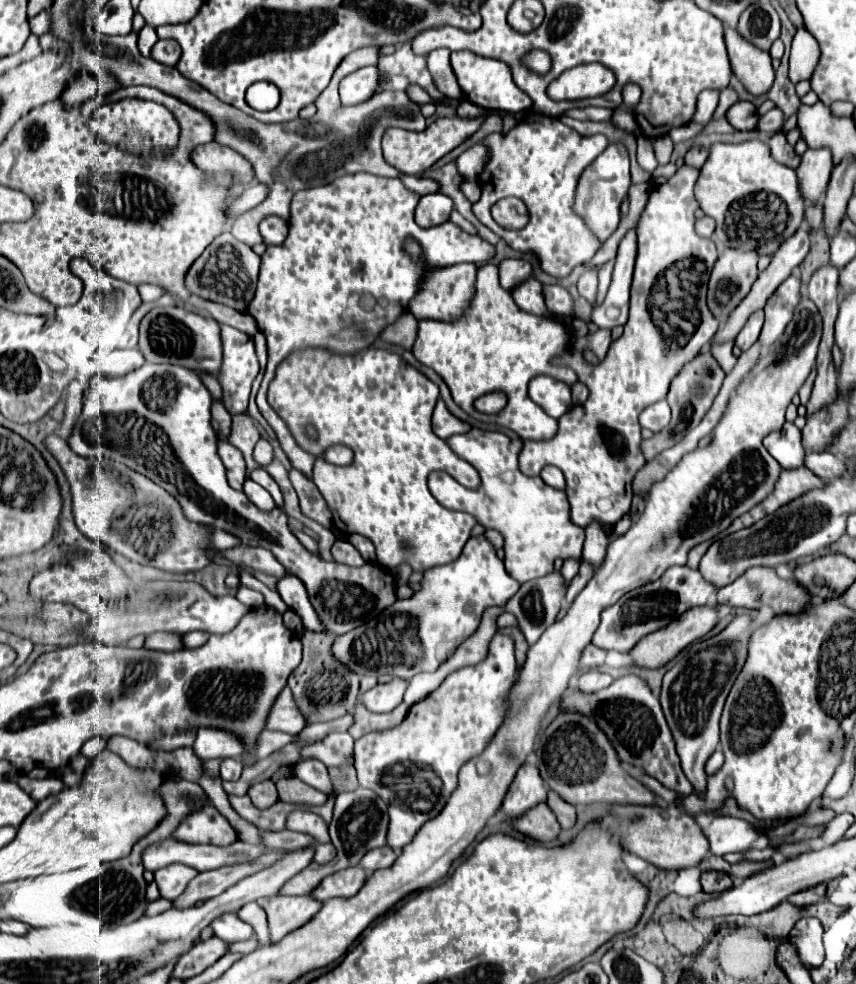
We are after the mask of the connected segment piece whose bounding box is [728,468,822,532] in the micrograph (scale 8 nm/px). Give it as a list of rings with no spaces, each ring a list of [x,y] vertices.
[[[784,468],[780,472],[780,480],[776,482],[774,490],[760,504],[756,504],[756,508],[738,516],[730,524],[728,532],[736,532],[740,528],[752,526],[754,522],[758,522],[766,514],[776,512],[782,504],[788,504],[788,500],[794,500],[796,496],[802,496],[804,492],[818,488],[818,486],[822,486],[822,480],[818,476],[814,476],[810,470],[806,470],[806,468],[792,468],[792,470]]]

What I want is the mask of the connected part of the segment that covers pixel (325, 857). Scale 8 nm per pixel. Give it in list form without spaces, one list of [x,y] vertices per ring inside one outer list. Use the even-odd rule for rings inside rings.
[[[328,842],[328,844],[318,844],[318,846],[316,846],[316,856],[314,856],[314,860],[316,860],[318,864],[330,862],[334,856],[336,856],[336,848],[334,848],[330,842]]]

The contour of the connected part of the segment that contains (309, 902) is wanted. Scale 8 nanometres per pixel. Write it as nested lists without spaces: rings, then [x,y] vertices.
[[[282,894],[260,898],[258,904],[264,908],[268,916],[272,942],[278,942],[288,932],[304,926],[322,908],[322,904],[316,902],[312,896],[282,896]]]

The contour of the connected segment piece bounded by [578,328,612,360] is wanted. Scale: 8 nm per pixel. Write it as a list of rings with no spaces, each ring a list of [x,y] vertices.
[[[602,328],[602,330],[594,332],[592,336],[586,336],[586,338],[578,340],[578,342],[580,342],[580,346],[582,346],[582,348],[586,348],[586,346],[588,346],[588,348],[598,356],[598,360],[604,360],[606,352],[608,352],[608,348],[610,348],[612,338],[610,338],[610,330]]]

